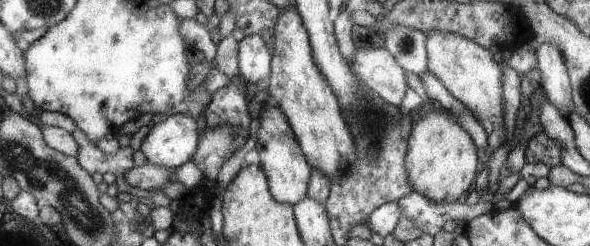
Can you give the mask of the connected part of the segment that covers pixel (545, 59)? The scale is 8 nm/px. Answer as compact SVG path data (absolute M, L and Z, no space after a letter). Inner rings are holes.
M545 42L536 45L537 67L542 73L541 89L566 119L574 111L572 102L571 80L564 55L556 45Z

